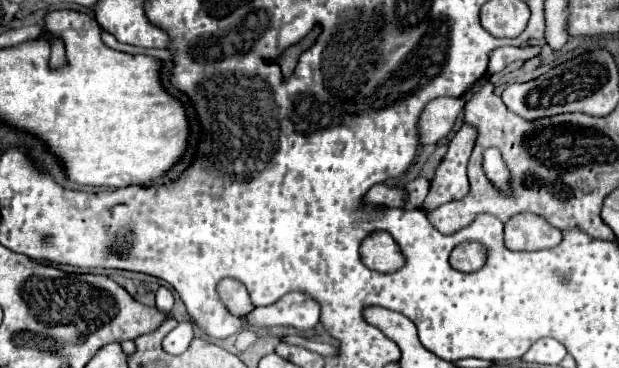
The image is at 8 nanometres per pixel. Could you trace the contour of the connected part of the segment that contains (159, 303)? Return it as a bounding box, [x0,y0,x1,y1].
[156,288,174,312]

